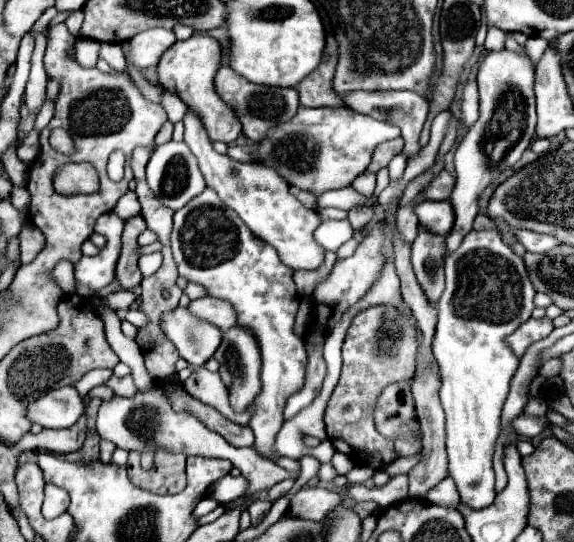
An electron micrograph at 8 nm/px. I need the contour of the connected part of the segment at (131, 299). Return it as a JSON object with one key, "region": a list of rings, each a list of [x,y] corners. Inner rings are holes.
{"region":[[[120,290],[120,292],[114,292],[114,294],[106,296],[106,302],[114,310],[128,310],[136,302],[136,294],[130,292],[130,290]]]}

